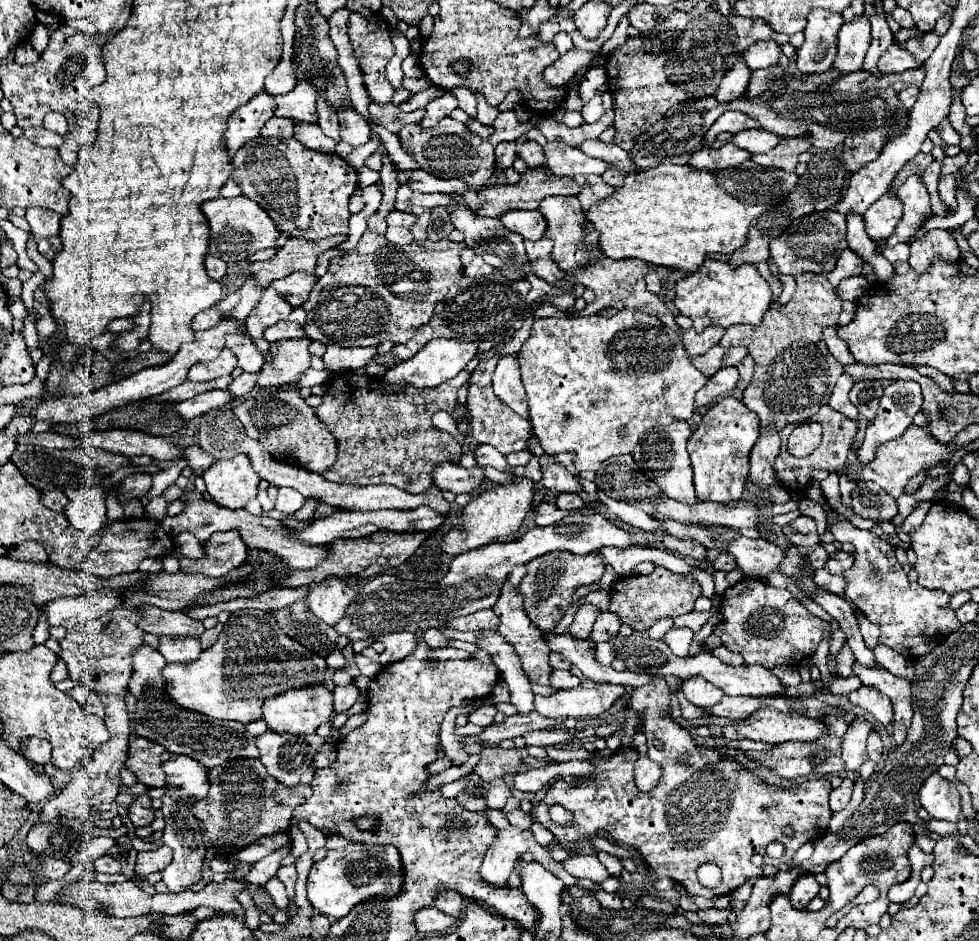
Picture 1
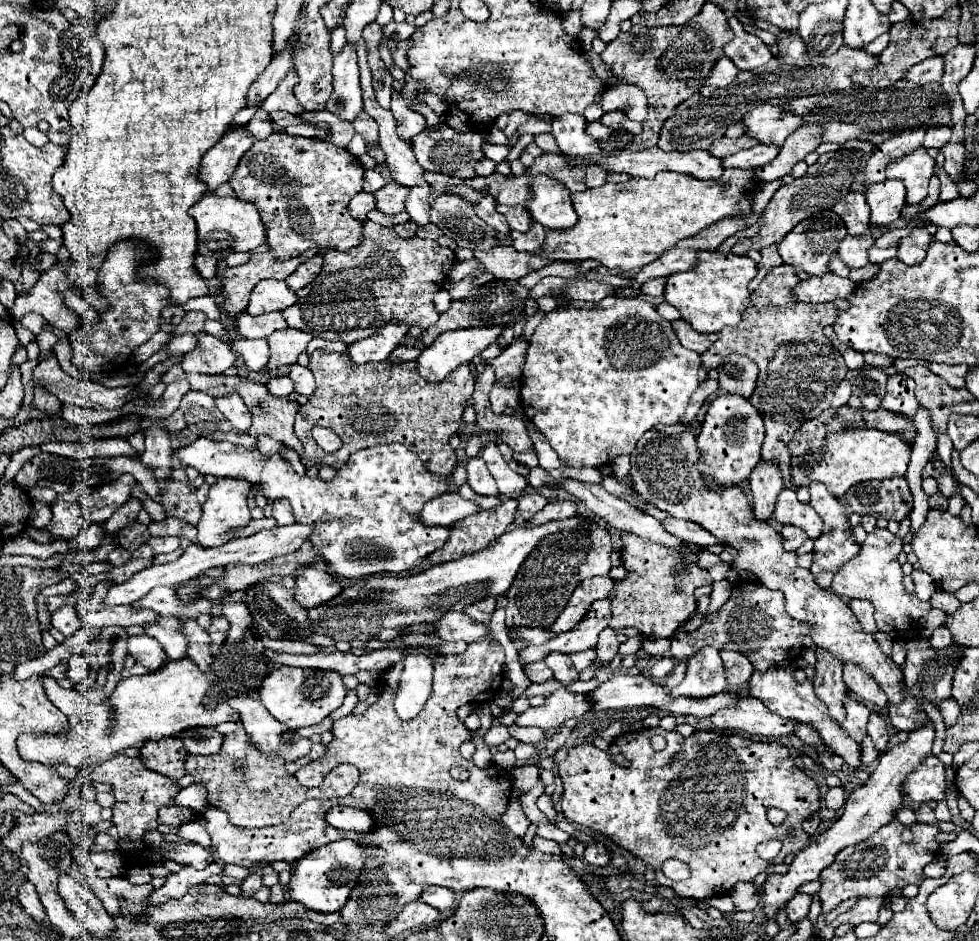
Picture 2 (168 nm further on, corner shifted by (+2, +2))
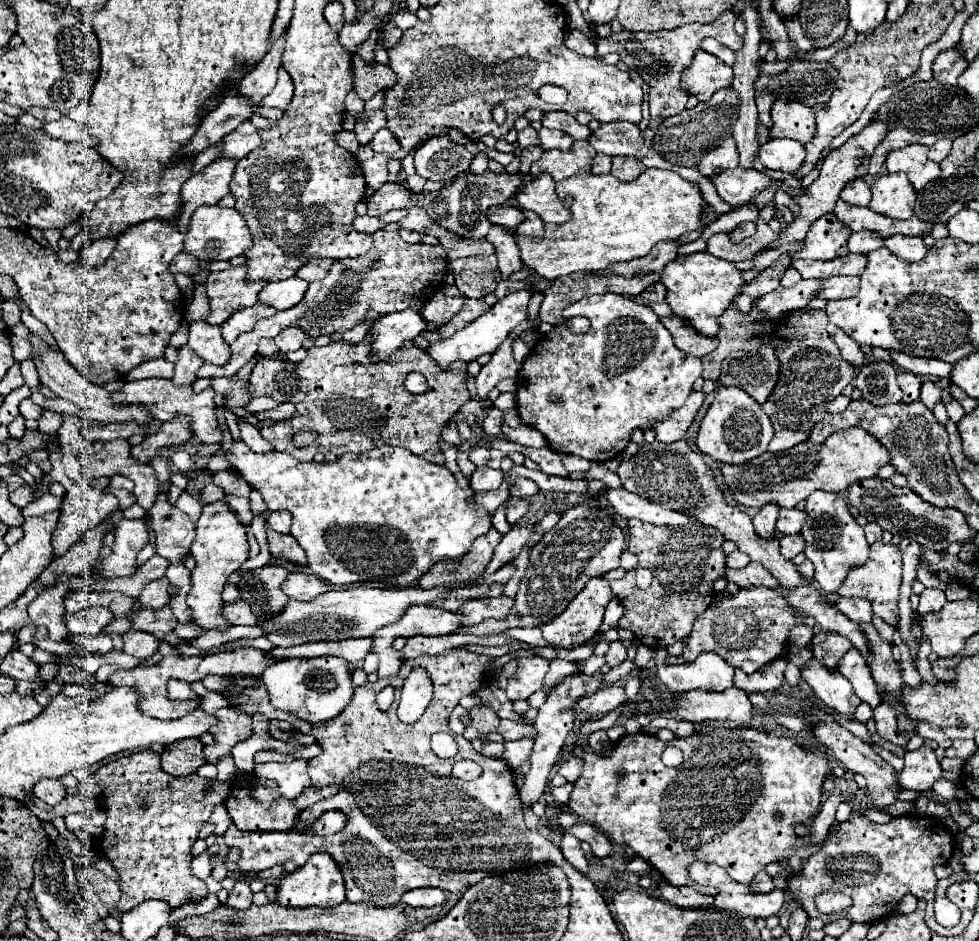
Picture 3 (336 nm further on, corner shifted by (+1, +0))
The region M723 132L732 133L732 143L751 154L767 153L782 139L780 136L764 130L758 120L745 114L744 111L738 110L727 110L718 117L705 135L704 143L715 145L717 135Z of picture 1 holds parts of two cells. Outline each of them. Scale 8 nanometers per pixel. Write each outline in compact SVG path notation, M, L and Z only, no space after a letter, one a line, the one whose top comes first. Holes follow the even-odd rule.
M727 110L709 128L709 132L704 137L704 143L713 146L717 143L717 135L720 133L729 132L735 135L739 131L749 129L764 130L764 127L758 123L758 120L745 114L744 111Z
M749 129L735 133L732 143L744 151L751 152L751 154L764 154L767 151L771 151L775 145L777 146L781 139L780 136L769 133L766 130Z

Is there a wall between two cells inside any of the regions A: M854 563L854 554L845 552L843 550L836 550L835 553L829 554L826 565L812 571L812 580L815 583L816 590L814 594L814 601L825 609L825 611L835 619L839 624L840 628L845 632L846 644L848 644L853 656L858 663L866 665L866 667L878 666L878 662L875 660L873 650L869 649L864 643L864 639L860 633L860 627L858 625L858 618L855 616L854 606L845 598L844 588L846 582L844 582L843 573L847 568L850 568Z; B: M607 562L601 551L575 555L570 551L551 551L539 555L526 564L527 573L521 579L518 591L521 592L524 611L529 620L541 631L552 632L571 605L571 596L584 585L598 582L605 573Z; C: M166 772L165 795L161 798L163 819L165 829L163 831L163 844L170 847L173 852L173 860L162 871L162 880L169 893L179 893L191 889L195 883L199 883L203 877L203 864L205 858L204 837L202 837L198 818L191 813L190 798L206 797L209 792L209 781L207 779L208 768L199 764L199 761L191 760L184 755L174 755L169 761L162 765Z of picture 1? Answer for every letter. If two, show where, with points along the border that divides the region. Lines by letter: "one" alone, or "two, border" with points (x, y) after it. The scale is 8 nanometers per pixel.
A: two, border (816, 588), (820, 587), (827, 592), (842, 595)
B: one
C: one

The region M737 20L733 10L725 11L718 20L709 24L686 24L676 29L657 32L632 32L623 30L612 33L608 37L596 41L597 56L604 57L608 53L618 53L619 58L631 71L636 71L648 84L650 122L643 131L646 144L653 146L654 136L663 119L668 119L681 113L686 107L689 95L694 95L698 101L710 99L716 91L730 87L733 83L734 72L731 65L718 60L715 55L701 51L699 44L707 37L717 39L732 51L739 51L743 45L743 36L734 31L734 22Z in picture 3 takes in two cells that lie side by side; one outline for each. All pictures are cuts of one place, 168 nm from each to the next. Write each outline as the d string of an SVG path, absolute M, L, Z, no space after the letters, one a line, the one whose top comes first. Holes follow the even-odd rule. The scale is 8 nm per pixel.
M733 10L725 11L718 20L709 24L686 24L676 29L662 30L657 32L632 32L623 30L619 33L612 33L608 37L599 38L596 41L597 56L604 57L608 53L618 53L619 58L631 71L636 71L648 84L650 122L643 131L643 138L646 144L653 146L654 136L663 119L668 119L677 113L681 113L688 101L688 92L680 87L682 72L690 67L694 53L698 51L699 44L707 37L717 39L732 51L739 51L743 45L743 36L734 31L734 22L737 20Z
M699 48L694 53L690 67L682 72L680 87L688 92L688 95L696 96L698 101L706 101L716 91L730 87L733 79L731 65L726 65L715 55Z

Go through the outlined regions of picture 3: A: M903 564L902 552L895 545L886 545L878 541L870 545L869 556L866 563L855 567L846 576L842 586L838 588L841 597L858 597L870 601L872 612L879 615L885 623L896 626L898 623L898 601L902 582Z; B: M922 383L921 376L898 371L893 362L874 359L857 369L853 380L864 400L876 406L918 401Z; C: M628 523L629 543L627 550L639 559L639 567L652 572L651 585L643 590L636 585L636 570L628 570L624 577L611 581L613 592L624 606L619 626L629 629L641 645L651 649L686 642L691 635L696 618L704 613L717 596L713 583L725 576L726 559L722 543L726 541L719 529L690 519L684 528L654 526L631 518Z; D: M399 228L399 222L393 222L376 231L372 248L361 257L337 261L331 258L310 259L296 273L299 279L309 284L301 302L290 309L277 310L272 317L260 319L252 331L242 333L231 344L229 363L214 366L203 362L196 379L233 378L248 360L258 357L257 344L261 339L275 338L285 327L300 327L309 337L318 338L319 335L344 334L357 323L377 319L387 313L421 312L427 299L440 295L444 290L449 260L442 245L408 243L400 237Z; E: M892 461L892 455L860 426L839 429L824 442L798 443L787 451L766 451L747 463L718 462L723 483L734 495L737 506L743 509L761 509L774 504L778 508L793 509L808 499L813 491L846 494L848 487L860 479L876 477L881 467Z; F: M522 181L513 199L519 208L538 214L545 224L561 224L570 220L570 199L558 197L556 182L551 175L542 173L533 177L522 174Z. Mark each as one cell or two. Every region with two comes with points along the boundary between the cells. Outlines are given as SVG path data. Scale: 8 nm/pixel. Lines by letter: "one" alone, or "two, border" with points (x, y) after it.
A: one
B: two, border (898, 371), (896, 373), (896, 382), (902, 394), (902, 401)
C: one
D: two, border (336, 261), (321, 279), (308, 283)
E: one
F: one

